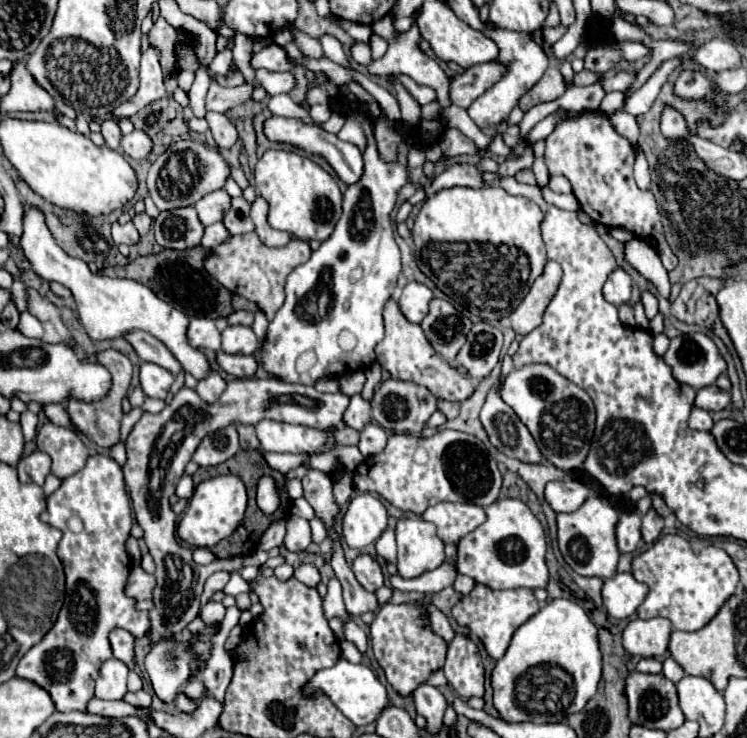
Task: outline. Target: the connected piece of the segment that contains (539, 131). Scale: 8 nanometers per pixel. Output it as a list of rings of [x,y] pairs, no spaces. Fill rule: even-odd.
[[[549,115],[549,117],[545,117],[541,123],[537,123],[537,125],[531,129],[531,133],[529,133],[529,143],[535,143],[535,141],[539,141],[539,139],[545,139],[545,137],[553,131],[555,123],[559,123],[559,119],[565,119],[565,117],[553,117],[553,115]]]

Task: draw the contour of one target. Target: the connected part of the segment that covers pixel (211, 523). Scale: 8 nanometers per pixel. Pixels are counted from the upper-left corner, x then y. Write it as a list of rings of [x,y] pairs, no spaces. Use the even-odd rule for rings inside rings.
[[[221,475],[215,479],[201,481],[195,487],[195,493],[189,499],[187,509],[181,515],[177,533],[185,543],[189,543],[193,547],[213,547],[223,537],[231,535],[235,531],[235,527],[243,519],[245,507],[247,507],[247,493],[245,493],[245,485],[239,477]]]

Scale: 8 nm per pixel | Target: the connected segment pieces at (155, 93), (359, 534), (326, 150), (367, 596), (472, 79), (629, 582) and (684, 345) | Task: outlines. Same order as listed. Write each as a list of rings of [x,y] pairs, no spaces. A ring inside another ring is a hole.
[[[149,45],[149,49],[141,57],[141,85],[135,97],[131,97],[127,103],[119,105],[115,111],[111,111],[113,119],[119,117],[131,117],[143,109],[147,109],[151,103],[169,97],[165,87],[163,87],[163,73],[161,73],[161,63],[159,63],[159,51]]]
[[[361,493],[353,497],[341,519],[343,539],[353,549],[363,549],[365,545],[377,541],[385,527],[387,509],[371,493]]]
[[[271,115],[265,123],[263,123],[263,133],[269,141],[273,143],[285,143],[285,145],[293,145],[297,149],[303,149],[311,155],[319,155],[323,157],[331,167],[333,171],[339,175],[339,179],[345,183],[345,185],[351,185],[351,183],[357,183],[361,179],[361,173],[363,173],[363,157],[361,157],[361,151],[357,149],[357,145],[353,143],[347,143],[347,141],[341,141],[337,135],[325,131],[323,127],[319,125],[313,125],[313,123],[305,123],[301,119],[293,119],[293,117],[277,117],[277,115]]]
[[[339,535],[333,537],[333,559],[329,561],[341,587],[343,587],[343,599],[345,599],[345,607],[349,613],[353,615],[363,615],[365,611],[373,611],[379,607],[377,603],[377,595],[365,591],[359,581],[355,579],[351,567],[347,565],[343,551],[341,551],[341,543],[339,543]]]
[[[499,61],[469,67],[463,75],[455,75],[451,83],[451,101],[457,107],[467,109],[479,95],[495,85],[505,75],[505,65]]]
[[[617,573],[615,577],[605,579],[603,605],[611,617],[627,619],[645,601],[647,593],[649,587],[639,583],[631,573]]]
[[[687,333],[671,339],[663,361],[671,367],[675,381],[695,389],[713,385],[715,379],[727,371],[719,349],[703,333]]]

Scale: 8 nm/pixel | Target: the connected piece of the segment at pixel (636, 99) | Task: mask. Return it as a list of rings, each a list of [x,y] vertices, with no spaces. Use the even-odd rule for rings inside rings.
[[[679,59],[665,61],[639,91],[635,91],[633,95],[629,95],[629,97],[625,99],[625,105],[623,105],[621,111],[627,111],[627,113],[631,113],[631,115],[635,115],[635,117],[641,115],[643,111],[649,111],[649,109],[651,109],[651,103],[653,103],[655,97],[659,95],[661,85],[665,83],[667,75],[669,75],[675,67],[679,67],[679,65],[681,65]]]

